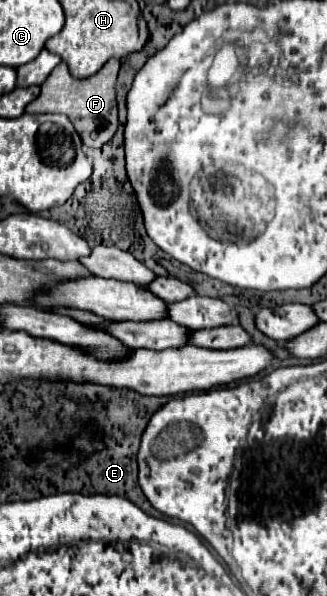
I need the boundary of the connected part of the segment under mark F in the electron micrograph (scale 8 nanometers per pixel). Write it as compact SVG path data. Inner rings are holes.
M110 59L96 75L88 79L74 79L68 73L68 67L64 63L50 73L50 77L42 83L40 95L26 107L26 113L62 113L66 115L74 129L78 131L80 139L88 147L102 147L112 139L112 135L118 129L118 107L116 107L116 75L120 69L118 59Z

